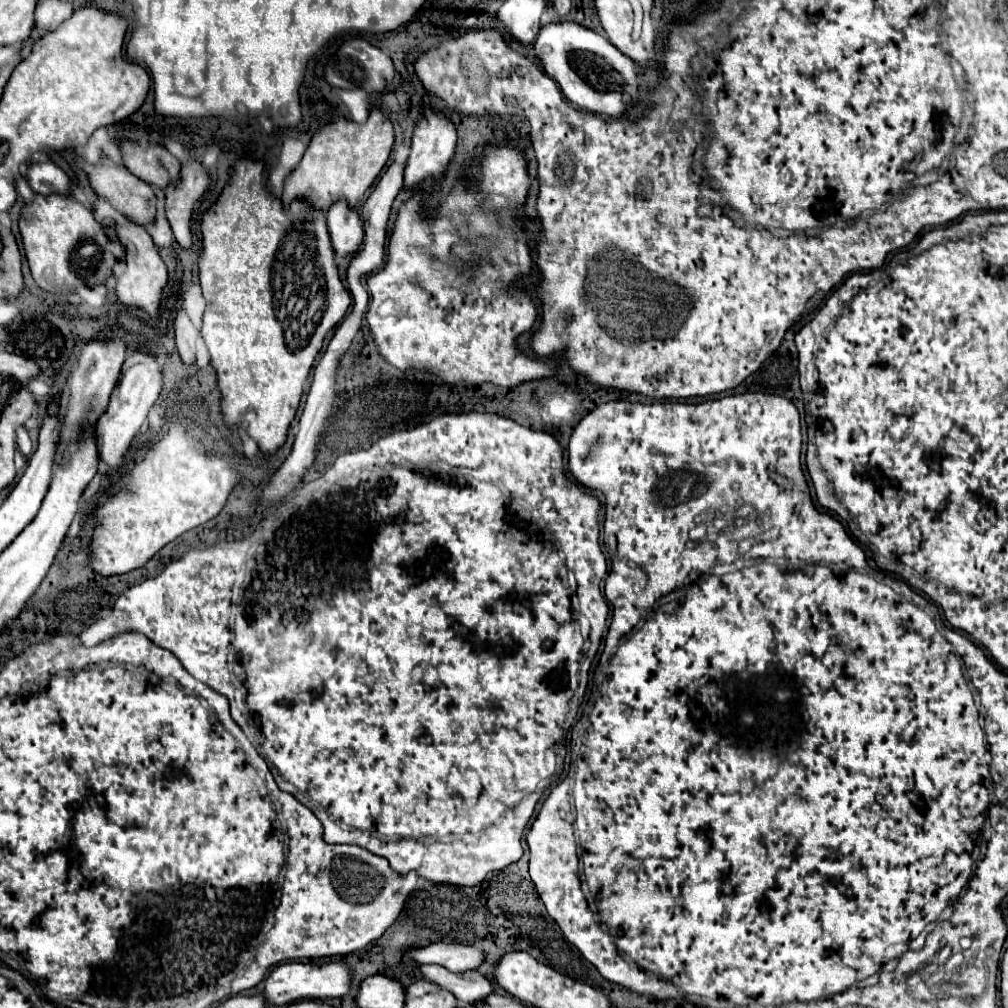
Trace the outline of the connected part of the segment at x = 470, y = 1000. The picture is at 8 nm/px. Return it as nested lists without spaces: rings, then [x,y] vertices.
[[[421,965],[421,973],[425,979],[451,991],[461,1005],[475,1005],[493,991],[493,983],[477,971],[453,973],[441,965]]]

